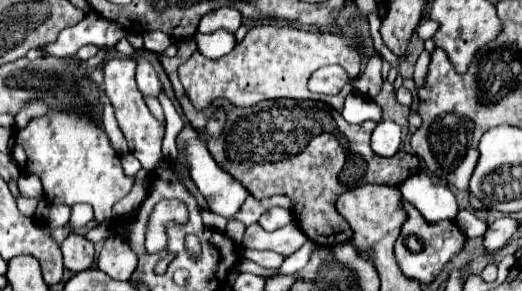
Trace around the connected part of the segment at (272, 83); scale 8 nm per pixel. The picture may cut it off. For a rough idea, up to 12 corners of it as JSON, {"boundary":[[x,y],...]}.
{"boundary":[[291,25],[251,27],[221,59],[193,53],[179,79],[195,109],[215,99],[323,99],[313,71],[359,75],[357,43]]}

